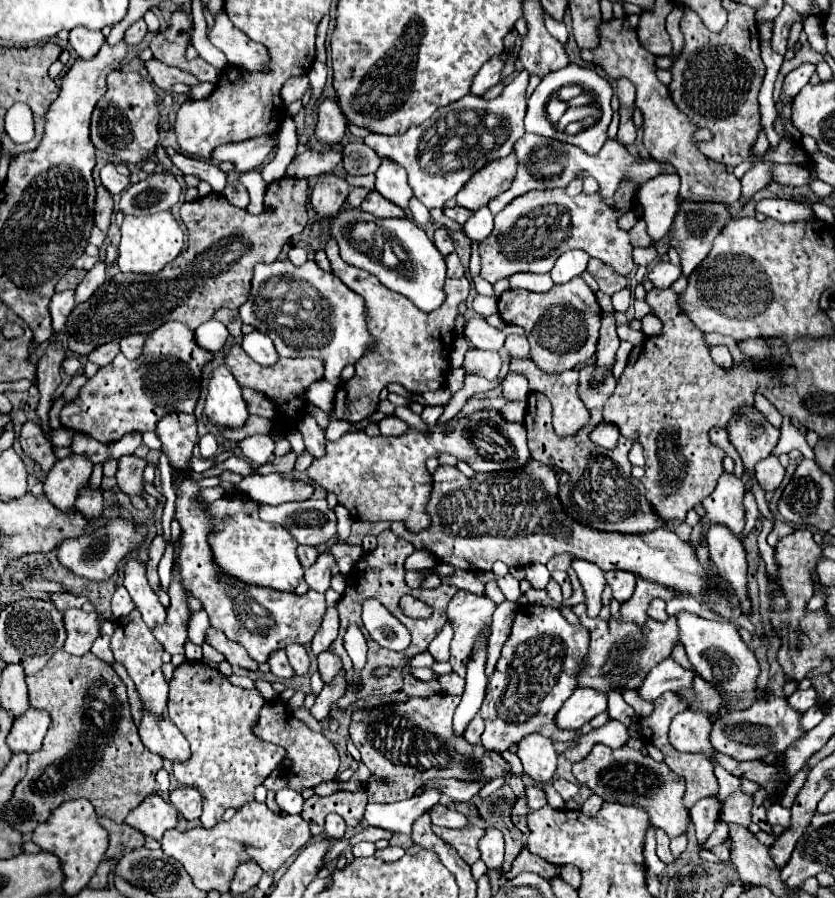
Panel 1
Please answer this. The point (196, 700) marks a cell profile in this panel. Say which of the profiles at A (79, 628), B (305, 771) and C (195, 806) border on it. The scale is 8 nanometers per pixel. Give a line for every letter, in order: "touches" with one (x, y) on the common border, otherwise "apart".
A: apart
B: touches (264, 738)
C: touches (200, 795)

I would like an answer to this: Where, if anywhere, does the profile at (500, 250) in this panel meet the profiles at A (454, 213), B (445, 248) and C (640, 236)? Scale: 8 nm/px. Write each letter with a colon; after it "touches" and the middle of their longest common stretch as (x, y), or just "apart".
A: apart
B: apart
C: touches (629, 239)

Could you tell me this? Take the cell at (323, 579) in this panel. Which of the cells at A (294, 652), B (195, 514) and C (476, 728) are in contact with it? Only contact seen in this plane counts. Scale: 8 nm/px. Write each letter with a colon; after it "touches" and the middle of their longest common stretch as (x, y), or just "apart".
A: apart
B: touches (316, 590)
C: apart

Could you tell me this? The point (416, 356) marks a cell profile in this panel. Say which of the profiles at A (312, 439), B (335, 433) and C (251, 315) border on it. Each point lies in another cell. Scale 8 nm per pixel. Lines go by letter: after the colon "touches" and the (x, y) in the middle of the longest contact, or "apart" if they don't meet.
A: touches (315, 421)
B: touches (344, 420)
C: touches (366, 312)

